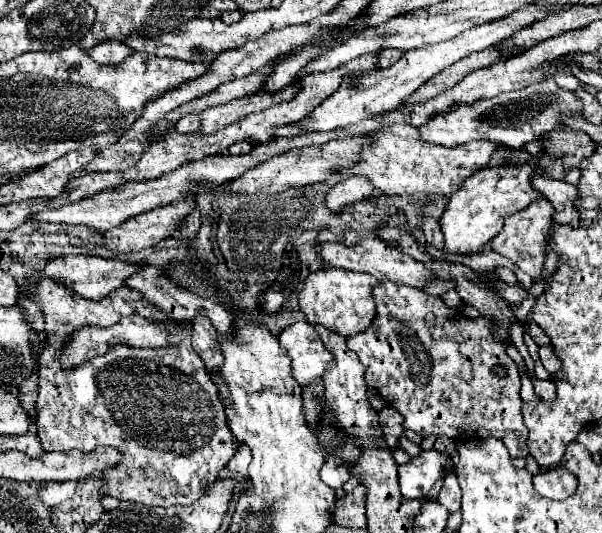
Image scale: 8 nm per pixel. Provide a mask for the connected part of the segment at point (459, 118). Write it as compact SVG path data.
M546 78L536 86L526 86L512 94L498 94L496 98L480 98L472 104L454 106L444 114L434 116L426 126L420 126L420 136L426 142L442 146L460 146L470 140L492 140L496 144L518 148L558 128L564 112L582 114L582 100L574 92L560 88L554 78Z

